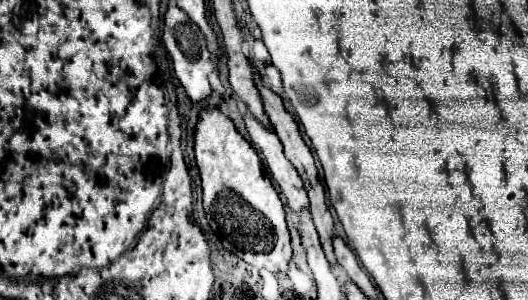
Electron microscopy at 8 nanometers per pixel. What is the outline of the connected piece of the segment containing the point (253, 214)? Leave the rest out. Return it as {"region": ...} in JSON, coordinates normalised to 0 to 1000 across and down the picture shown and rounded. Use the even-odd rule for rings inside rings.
{"region":[[[383,370],[371,423],[367,510],[383,590],[390,730],[420,817],[489,897],[542,910],[553,863],[553,823],[538,737],[538,683],[485,497],[447,437],[428,383],[417,370]],[[420,657],[451,657],[451,670],[420,670]],[[504,757],[519,757],[519,790],[504,783]]]}

